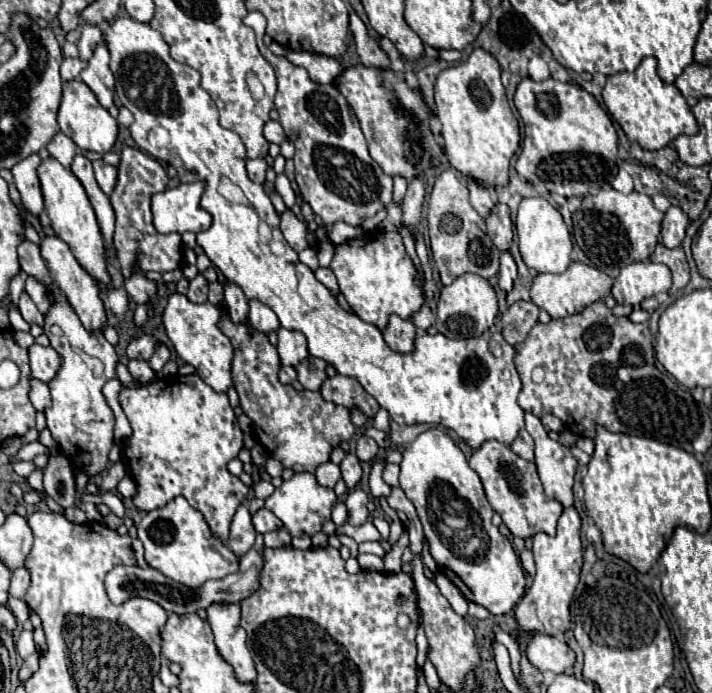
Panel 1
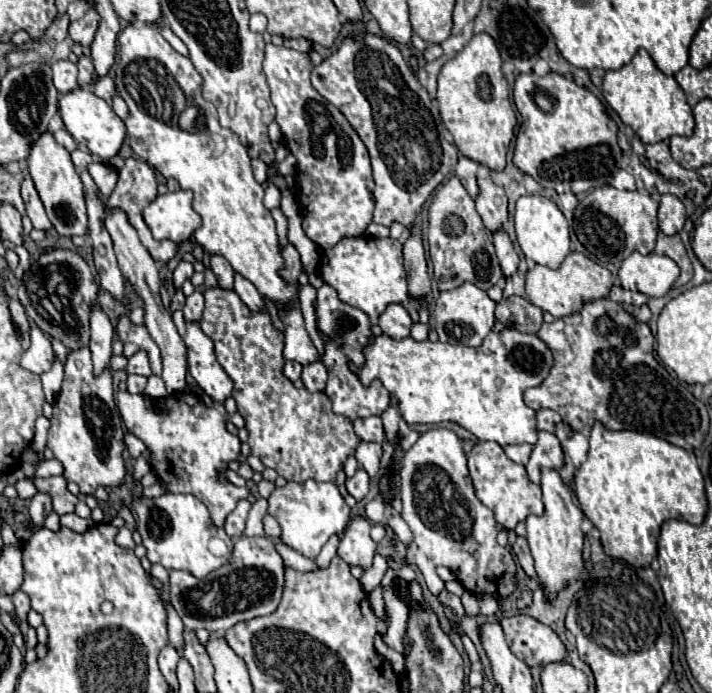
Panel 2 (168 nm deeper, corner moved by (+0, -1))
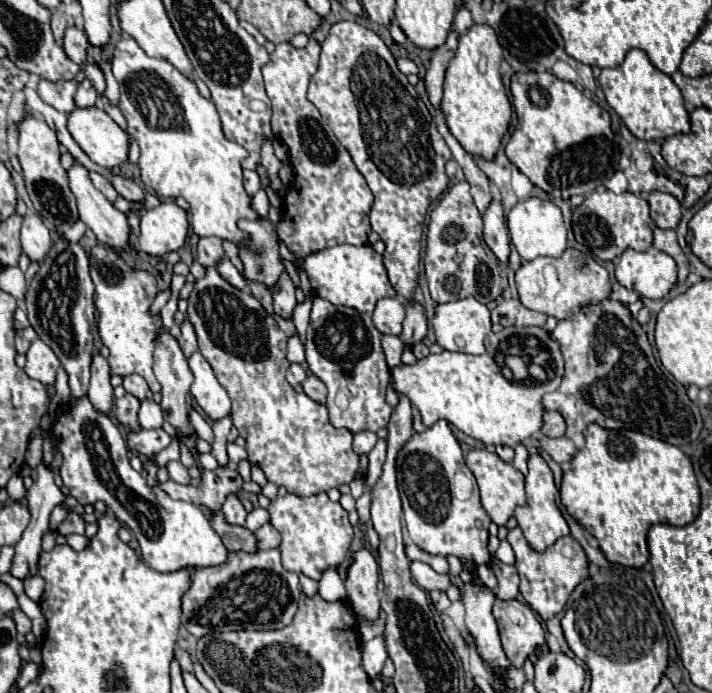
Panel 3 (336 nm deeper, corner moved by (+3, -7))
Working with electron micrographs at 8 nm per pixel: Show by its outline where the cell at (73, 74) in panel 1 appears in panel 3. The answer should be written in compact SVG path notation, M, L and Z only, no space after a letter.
M42 79L38 83L38 95L42 97L44 103L52 105L54 109L62 111L62 113L70 113L76 109L74 105L74 93L76 93L78 83L76 81L62 81L62 83L50 83L46 79Z

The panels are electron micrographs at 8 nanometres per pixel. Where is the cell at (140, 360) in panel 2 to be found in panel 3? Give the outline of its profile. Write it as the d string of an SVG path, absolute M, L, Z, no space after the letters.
M128 375L128 377L124 377L124 389L126 389L126 393L138 397L140 401L152 397L150 387L146 385L146 381L140 375Z

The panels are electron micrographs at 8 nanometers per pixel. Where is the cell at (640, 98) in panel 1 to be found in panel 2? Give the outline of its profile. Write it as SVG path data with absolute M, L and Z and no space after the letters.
M639 49L631 63L617 71L607 71L603 79L603 97L617 111L621 121L629 125L643 143L667 141L673 135L693 135L693 113L685 99L683 89L677 85L675 77L663 75L649 53Z

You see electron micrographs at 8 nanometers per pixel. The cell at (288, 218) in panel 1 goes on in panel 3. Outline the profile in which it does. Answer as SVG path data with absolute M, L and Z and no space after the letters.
M288 273L278 279L278 291L274 291L274 313L282 319L292 319L296 307L296 287L292 285Z

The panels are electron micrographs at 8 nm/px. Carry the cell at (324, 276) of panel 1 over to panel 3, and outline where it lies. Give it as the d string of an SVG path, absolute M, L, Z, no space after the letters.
M312 299L312 315L308 325L306 361L310 371L328 387L328 413L334 427L344 427L352 433L378 431L386 427L392 407L386 403L386 387L390 369L382 351L382 333L372 325L368 313L352 307L332 305L326 299Z

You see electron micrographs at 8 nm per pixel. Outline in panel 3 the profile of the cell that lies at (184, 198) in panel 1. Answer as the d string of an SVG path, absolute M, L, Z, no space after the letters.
M162 201L140 219L140 249L148 255L178 251L188 235L188 215L174 201Z

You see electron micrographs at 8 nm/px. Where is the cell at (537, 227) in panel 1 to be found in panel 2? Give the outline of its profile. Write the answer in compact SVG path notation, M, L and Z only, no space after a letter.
M525 195L525 197L519 197L519 201L517 201L513 221L515 221L517 243L519 243L521 251L525 253L525 257L537 265L543 265L549 269L559 269L563 259L571 253L569 227L567 227L565 215L559 211L559 207L547 197Z

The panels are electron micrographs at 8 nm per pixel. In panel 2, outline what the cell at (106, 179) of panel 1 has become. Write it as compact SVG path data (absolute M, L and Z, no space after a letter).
M93 161L87 169L89 169L93 181L97 183L101 195L107 199L107 197L113 193L115 185L117 185L117 171L111 169L111 167L107 167L107 165L101 163L101 161Z

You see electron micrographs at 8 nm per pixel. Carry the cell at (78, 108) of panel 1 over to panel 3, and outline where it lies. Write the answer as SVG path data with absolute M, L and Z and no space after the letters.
M100 107L74 109L68 129L82 151L100 167L112 169L128 159L128 133Z

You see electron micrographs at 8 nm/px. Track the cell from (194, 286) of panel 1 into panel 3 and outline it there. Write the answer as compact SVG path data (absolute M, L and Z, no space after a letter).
M188 319L182 323L182 327L180 327L180 329L182 329L182 335L180 335L180 339L178 339L178 345L180 345L182 353L184 353L186 357L190 357L190 355L198 349L194 329L192 329L192 325L190 325L190 321L188 321Z

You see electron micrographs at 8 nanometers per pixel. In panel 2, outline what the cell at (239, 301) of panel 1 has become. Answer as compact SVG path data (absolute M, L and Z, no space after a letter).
M211 255L211 269L219 281L219 287L221 289L227 289L227 291L233 291L233 267L229 265L229 261L225 261L225 257L213 257Z

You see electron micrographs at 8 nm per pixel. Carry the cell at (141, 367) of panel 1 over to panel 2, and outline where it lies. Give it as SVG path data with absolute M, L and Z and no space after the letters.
M129 375L127 377L127 391L129 393L143 393L145 385L147 385L147 379L143 375Z

